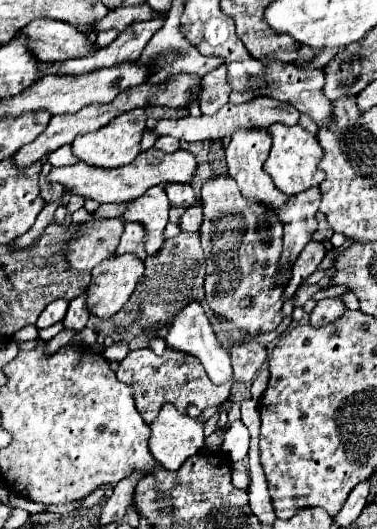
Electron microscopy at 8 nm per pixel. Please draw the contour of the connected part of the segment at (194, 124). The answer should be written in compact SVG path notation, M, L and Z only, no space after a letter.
M255 97L247 103L223 105L215 115L201 115L201 117L181 117L181 119L161 119L153 129L149 129L153 135L171 135L179 141L215 141L223 137L231 137L237 129L263 129L273 123L283 125L297 125L299 123L299 111L291 103L275 101L271 97Z

